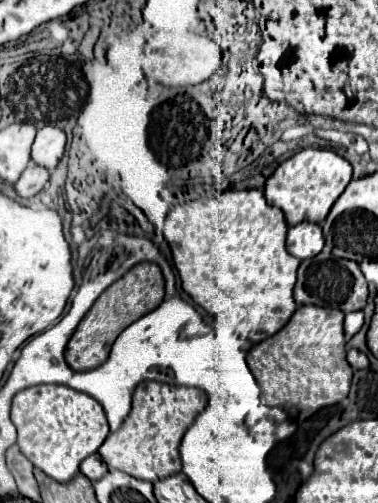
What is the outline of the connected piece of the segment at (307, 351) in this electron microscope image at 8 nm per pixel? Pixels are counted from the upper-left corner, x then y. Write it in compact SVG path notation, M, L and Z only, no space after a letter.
M308 304L298 306L282 332L250 350L248 364L260 382L262 404L280 406L296 422L304 422L318 410L342 402L354 376L354 368L346 360L344 312Z

